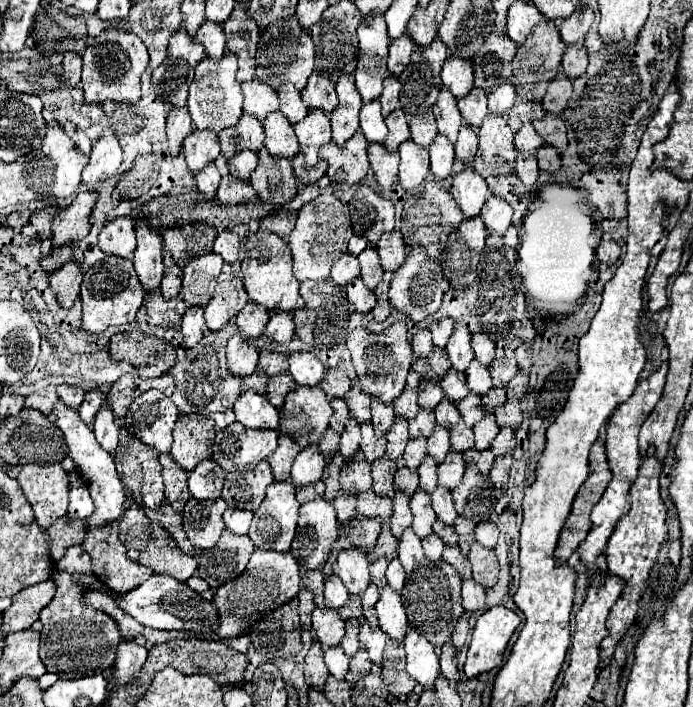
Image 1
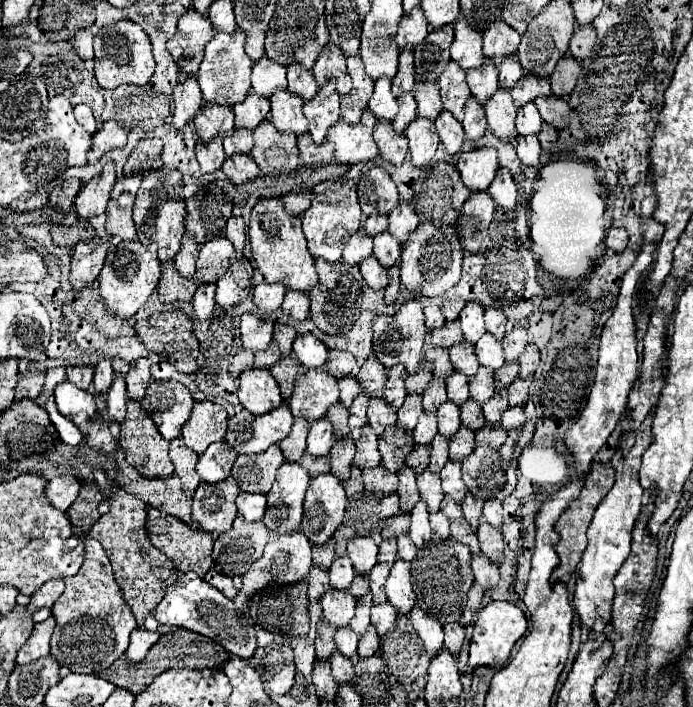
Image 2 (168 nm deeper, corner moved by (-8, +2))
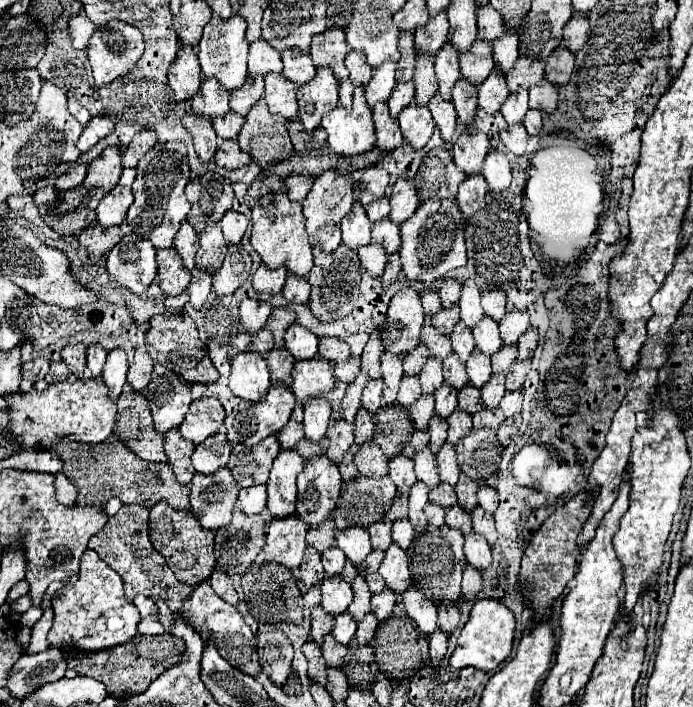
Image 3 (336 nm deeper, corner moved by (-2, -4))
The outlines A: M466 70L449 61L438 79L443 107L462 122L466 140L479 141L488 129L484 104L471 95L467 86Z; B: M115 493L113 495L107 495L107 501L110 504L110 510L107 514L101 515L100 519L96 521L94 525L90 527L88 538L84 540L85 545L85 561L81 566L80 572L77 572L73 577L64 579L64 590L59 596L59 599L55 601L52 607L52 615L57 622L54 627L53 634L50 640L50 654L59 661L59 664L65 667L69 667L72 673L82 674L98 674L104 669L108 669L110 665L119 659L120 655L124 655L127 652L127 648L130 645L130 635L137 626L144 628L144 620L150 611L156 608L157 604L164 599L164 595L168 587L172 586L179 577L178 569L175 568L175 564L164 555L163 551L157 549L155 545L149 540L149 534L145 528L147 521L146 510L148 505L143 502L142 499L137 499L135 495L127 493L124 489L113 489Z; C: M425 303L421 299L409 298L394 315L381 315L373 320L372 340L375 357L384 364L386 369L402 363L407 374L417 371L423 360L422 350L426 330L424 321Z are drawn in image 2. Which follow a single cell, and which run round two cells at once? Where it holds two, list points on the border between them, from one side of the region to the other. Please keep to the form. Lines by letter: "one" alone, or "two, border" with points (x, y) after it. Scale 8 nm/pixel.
A: two, border (471, 95), (463, 105), (462, 121)
B: two, border (88, 537), (94, 538), (101, 545), (111, 565), (114, 579), (138, 625)
C: one

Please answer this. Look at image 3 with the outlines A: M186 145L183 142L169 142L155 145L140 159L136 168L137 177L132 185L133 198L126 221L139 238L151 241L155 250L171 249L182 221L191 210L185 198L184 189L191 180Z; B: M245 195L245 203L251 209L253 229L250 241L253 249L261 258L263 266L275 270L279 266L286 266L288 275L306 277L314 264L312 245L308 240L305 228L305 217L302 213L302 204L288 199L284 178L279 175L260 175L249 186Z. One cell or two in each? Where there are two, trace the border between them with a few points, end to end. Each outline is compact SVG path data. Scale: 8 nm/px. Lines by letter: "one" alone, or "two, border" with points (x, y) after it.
A: one
B: one

